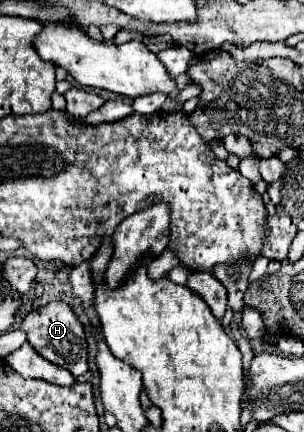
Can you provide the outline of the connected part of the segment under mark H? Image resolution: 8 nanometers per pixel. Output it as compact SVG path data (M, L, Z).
M52 301L36 311L30 311L24 317L24 323L20 327L28 335L28 343L50 363L56 363L64 369L68 369L74 377L84 375L88 371L88 345L84 327L80 325L78 317L64 301Z

